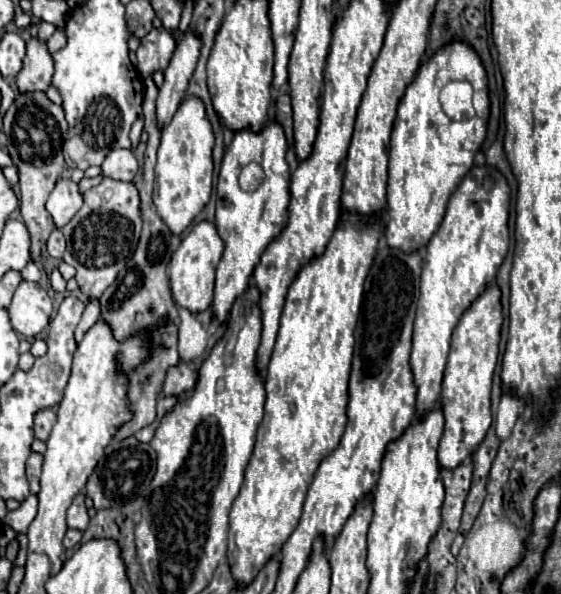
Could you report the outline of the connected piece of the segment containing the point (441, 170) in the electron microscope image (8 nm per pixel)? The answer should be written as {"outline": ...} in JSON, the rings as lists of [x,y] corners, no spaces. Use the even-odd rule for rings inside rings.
{"outline":[[[462,41],[450,43],[420,65],[414,81],[400,101],[390,141],[386,189],[388,207],[384,227],[384,237],[390,249],[414,253],[428,245],[446,213],[446,203],[454,193],[454,187],[458,187],[466,171],[470,171],[474,165],[474,155],[486,135],[488,111],[488,81],[482,61],[472,47]],[[450,81],[468,81],[474,87],[476,115],[468,119],[468,123],[454,123],[442,111],[438,95],[440,89]]]}

